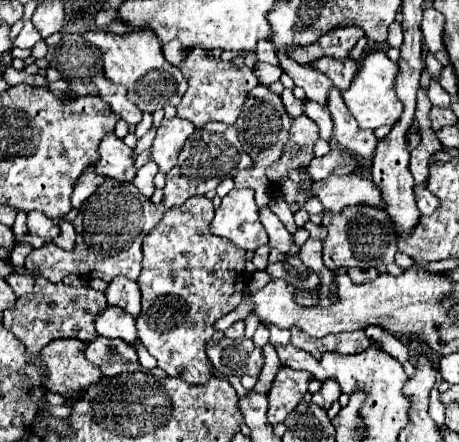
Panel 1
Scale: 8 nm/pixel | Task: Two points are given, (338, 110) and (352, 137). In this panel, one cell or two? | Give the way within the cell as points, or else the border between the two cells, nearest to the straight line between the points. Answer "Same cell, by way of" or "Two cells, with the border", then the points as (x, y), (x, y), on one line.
Same cell, by way of (340, 124)

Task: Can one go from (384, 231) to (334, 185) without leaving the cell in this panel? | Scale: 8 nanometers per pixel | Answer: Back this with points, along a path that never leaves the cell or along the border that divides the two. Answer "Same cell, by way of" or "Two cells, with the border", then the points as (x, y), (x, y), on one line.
Two cells, with the border (325, 213), (336, 214), (343, 210), (343, 208), (352, 205), (367, 205), (374, 206), (375, 208), (384, 208)

